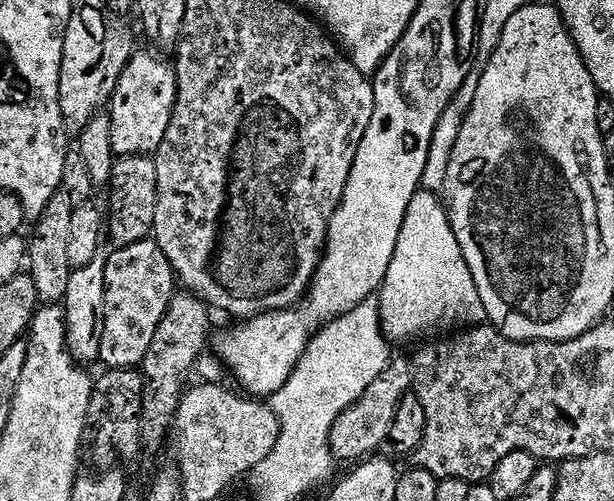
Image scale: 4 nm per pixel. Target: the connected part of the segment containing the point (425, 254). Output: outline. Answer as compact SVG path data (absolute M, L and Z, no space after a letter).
M419 191L408 203L400 239L388 275L382 280L377 303L382 334L394 347L438 339L483 324L486 312L456 243L443 198L437 192Z

